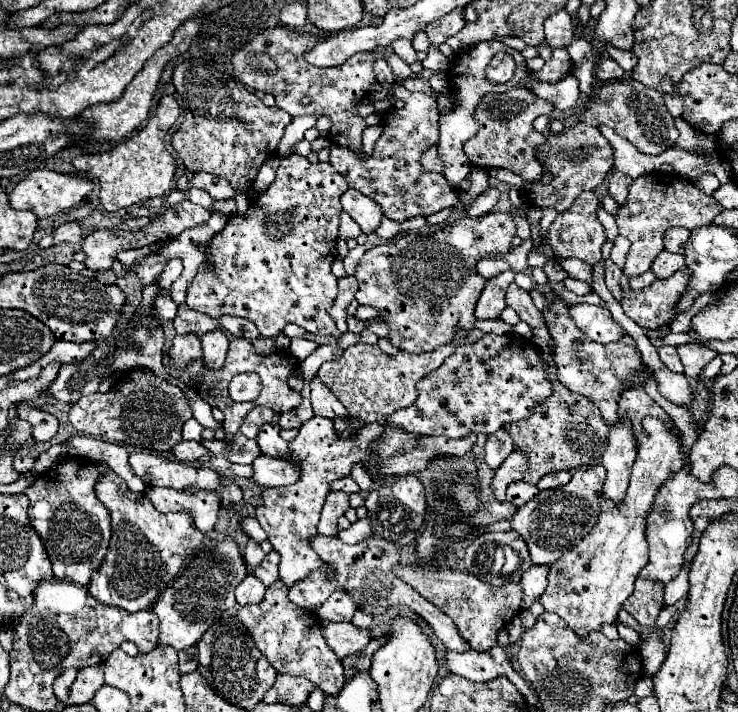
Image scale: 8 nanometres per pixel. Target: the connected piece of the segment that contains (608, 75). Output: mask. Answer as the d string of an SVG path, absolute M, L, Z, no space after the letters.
M604 58L596 64L596 76L602 80L602 82L610 82L610 80L620 80L624 78L624 70L610 58Z

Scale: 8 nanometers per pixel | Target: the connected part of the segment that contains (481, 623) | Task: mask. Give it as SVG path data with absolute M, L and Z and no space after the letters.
M396 566L394 570L406 584L410 584L420 596L438 606L444 614L448 614L460 634L472 644L474 650L490 650L496 646L498 632L512 620L514 612L522 608L522 588L520 584L504 584L500 588L480 582L476 576L466 572L436 568L436 566Z

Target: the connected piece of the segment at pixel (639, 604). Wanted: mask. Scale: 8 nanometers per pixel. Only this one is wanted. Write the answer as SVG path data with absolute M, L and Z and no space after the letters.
M636 580L632 596L624 602L624 610L628 610L644 628L654 628L658 612L664 608L664 590L662 584L654 584L650 580Z

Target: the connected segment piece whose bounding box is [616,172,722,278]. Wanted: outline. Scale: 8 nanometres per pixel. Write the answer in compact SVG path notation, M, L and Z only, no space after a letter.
M646 174L640 176L632 182L626 204L618 208L616 214L616 224L622 236L626 236L632 246L626 258L624 266L624 276L634 278L650 270L650 264L662 252L662 236L668 226L684 226L688 230L700 228L700 226L710 226L714 218L722 212L722 206L712 198L702 194L692 180L676 174Z

